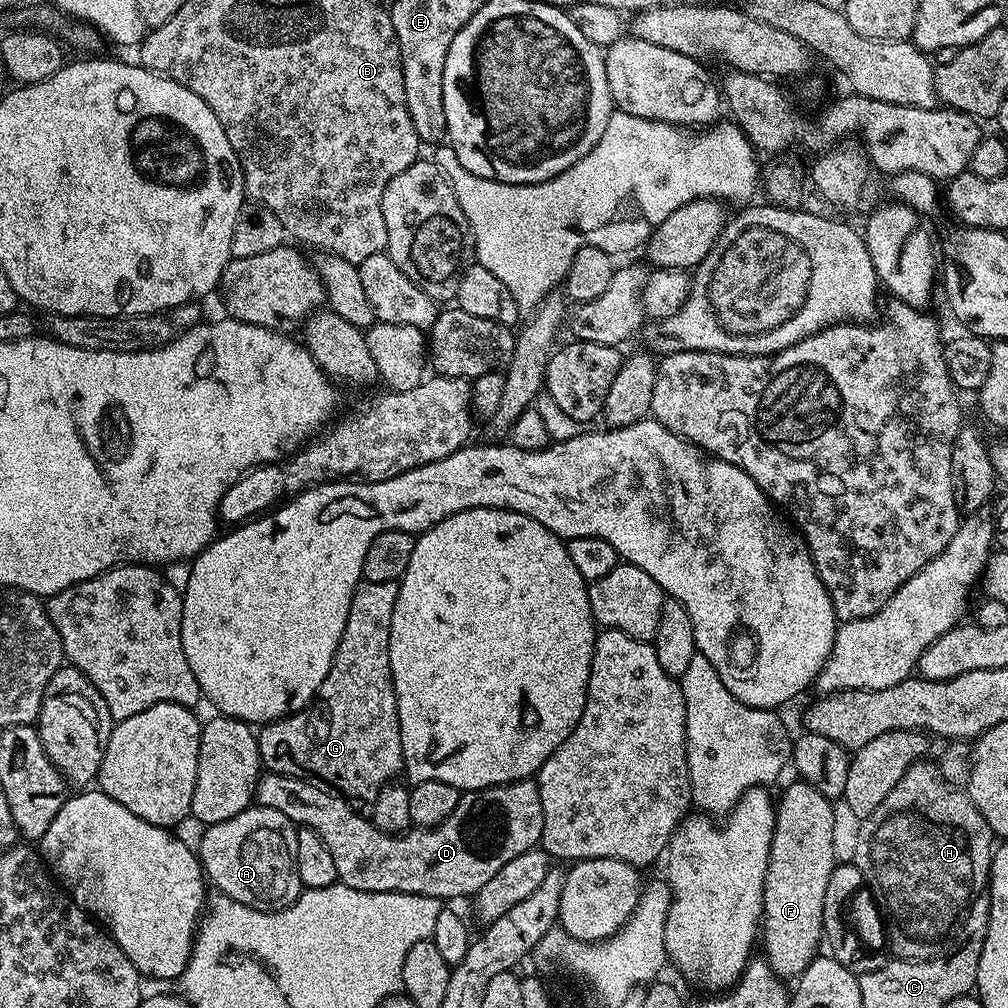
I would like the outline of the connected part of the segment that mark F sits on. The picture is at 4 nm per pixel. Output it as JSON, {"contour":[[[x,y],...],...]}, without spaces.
{"contour":[[[795,782],[785,790],[781,796],[778,796],[776,804],[776,829],[774,830],[774,838],[770,846],[770,862],[766,866],[766,878],[764,879],[764,915],[762,917],[762,944],[764,940],[763,959],[768,961],[768,965],[772,967],[772,973],[781,978],[798,978],[806,970],[806,966],[810,966],[810,962],[815,960],[818,955],[818,949],[821,947],[822,937],[824,935],[824,927],[822,926],[822,906],[826,906],[826,886],[830,882],[830,874],[838,863],[836,857],[836,812],[832,809],[833,801],[829,797],[822,795],[814,786],[803,782]]]}

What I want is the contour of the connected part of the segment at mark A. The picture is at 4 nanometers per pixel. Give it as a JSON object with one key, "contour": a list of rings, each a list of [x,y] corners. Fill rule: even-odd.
{"contour":[[[256,804],[251,808],[242,810],[242,814],[234,814],[234,818],[226,818],[226,822],[218,822],[217,824],[209,824],[203,829],[204,833],[200,836],[200,848],[198,847],[198,859],[200,867],[204,869],[205,877],[216,887],[215,891],[221,896],[229,896],[234,902],[245,904],[251,908],[257,908],[263,912],[279,912],[282,908],[289,908],[294,901],[302,895],[302,885],[298,878],[298,866],[296,865],[296,851],[298,850],[298,838],[296,837],[297,825],[293,824],[290,818],[286,818],[286,814],[282,814],[282,810],[274,810],[270,806],[262,806]]]}

